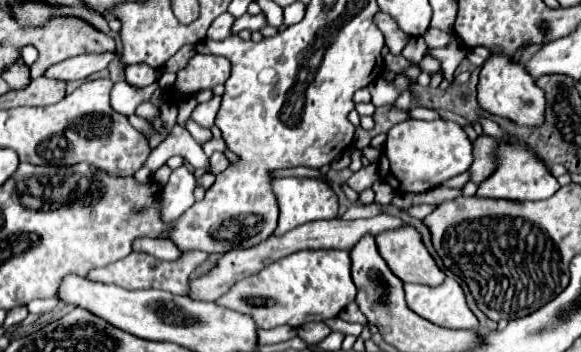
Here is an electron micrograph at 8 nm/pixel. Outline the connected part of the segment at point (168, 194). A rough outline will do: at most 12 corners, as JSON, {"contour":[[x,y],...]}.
{"contour":[[181,166],[163,188],[163,220],[195,204],[195,176]]}

